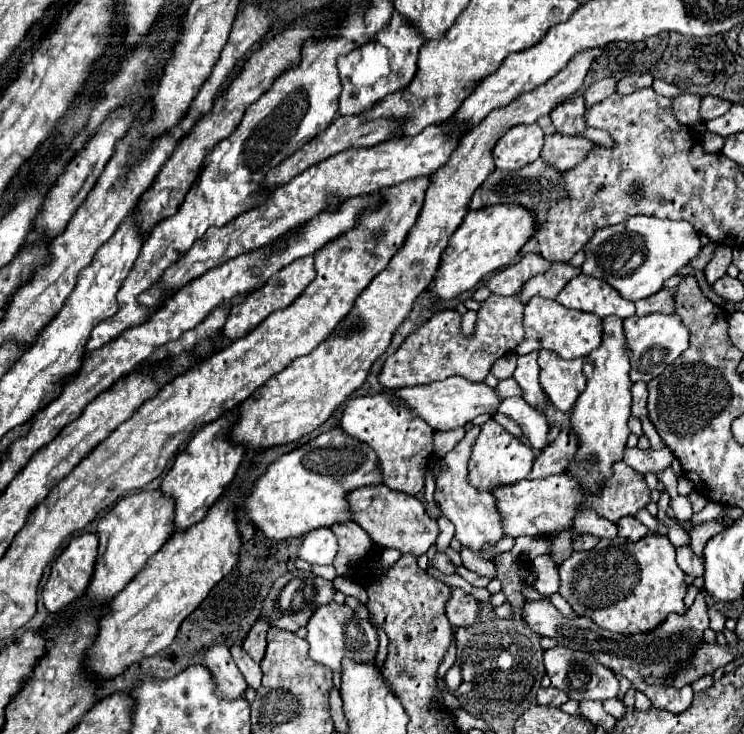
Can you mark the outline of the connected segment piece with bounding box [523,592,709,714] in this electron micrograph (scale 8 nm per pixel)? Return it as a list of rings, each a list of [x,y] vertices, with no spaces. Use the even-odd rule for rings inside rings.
[[[705,592],[697,594],[695,604],[685,614],[671,614],[661,628],[655,628],[655,632],[641,634],[641,636],[619,636],[615,632],[607,632],[599,628],[593,620],[587,618],[565,618],[561,612],[549,602],[549,598],[541,600],[525,600],[523,606],[523,620],[527,626],[537,632],[539,636],[547,636],[557,640],[559,644],[593,654],[603,666],[611,668],[613,672],[621,672],[625,678],[633,682],[635,690],[641,690],[657,710],[667,710],[673,714],[685,712],[693,702],[693,690],[687,688],[667,688],[667,686],[649,686],[645,684],[647,676],[669,676],[673,670],[677,670],[687,658],[693,656],[693,652],[703,642],[703,630],[709,628],[709,616],[707,616],[707,604],[705,604]]]

